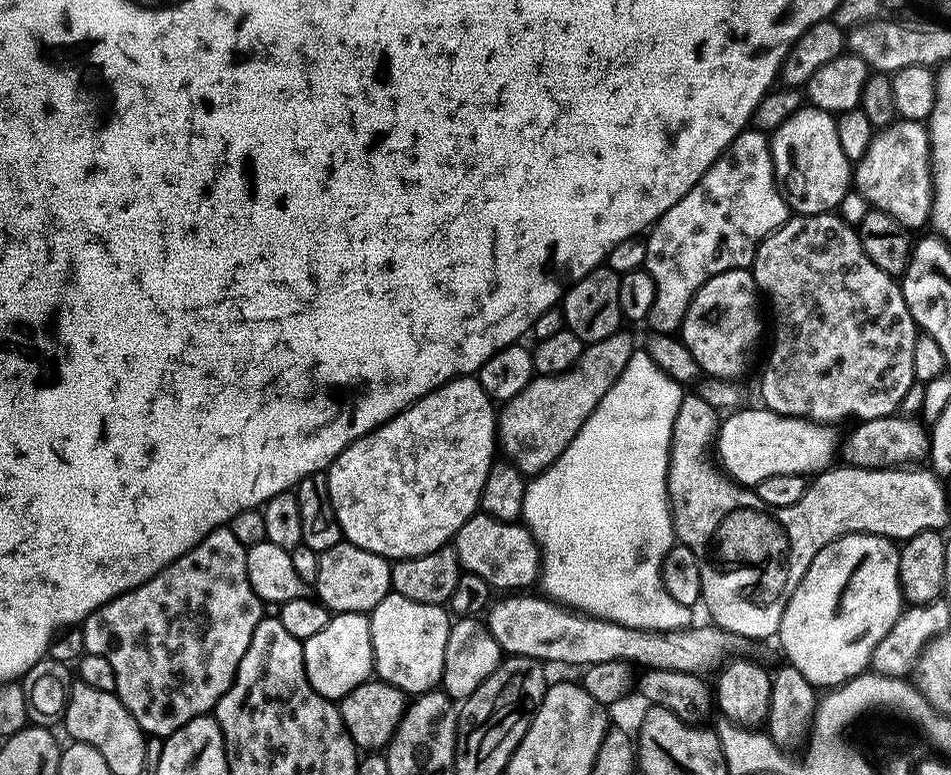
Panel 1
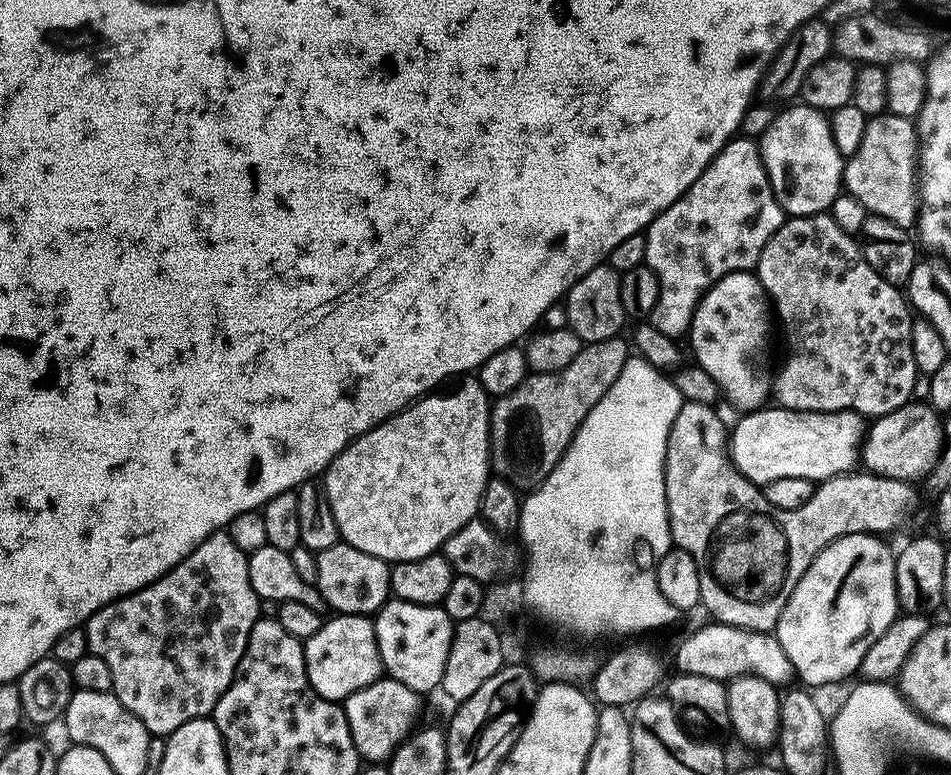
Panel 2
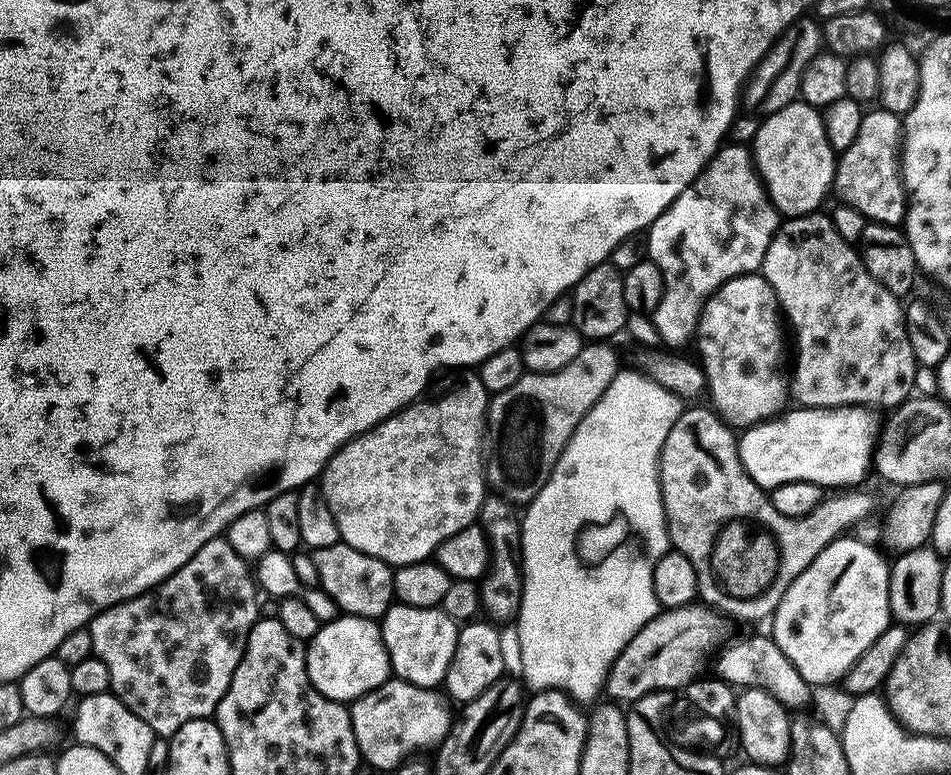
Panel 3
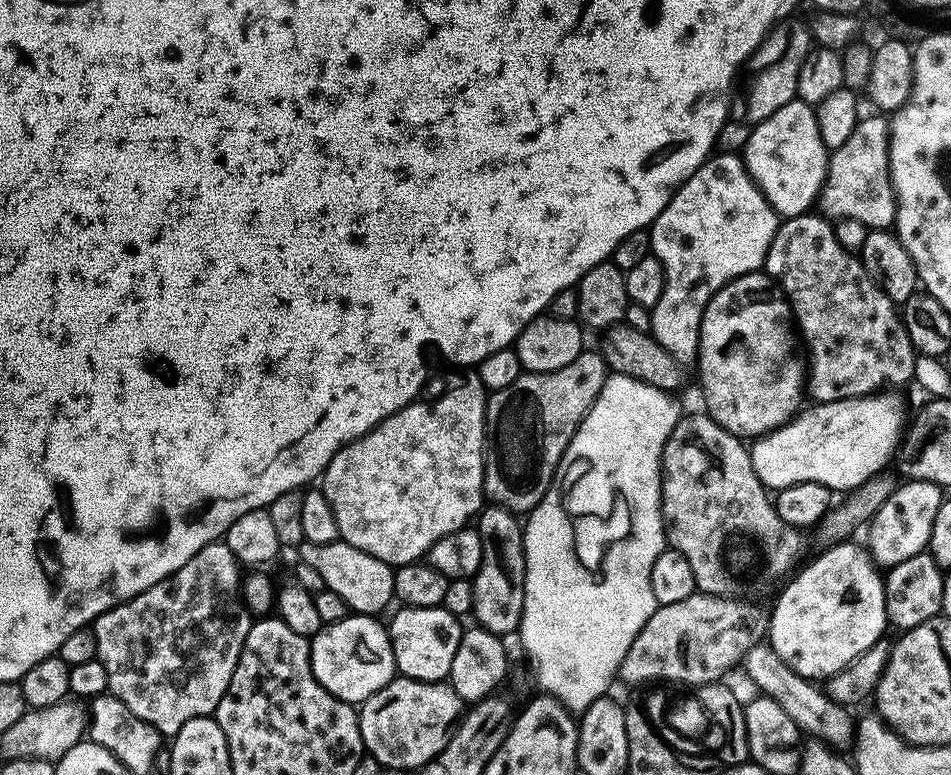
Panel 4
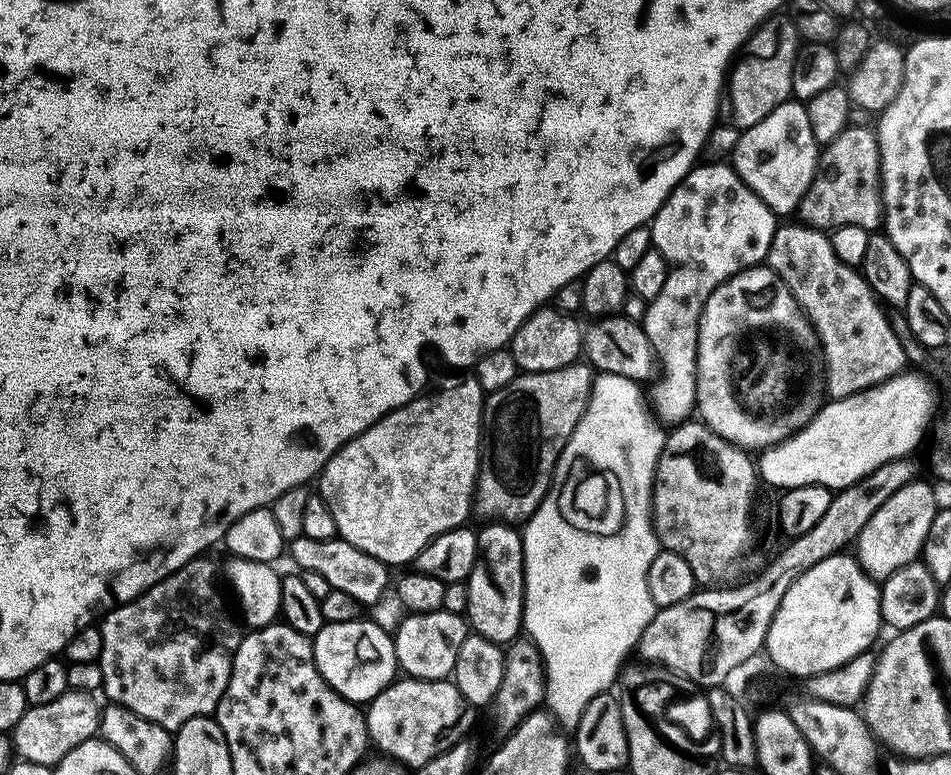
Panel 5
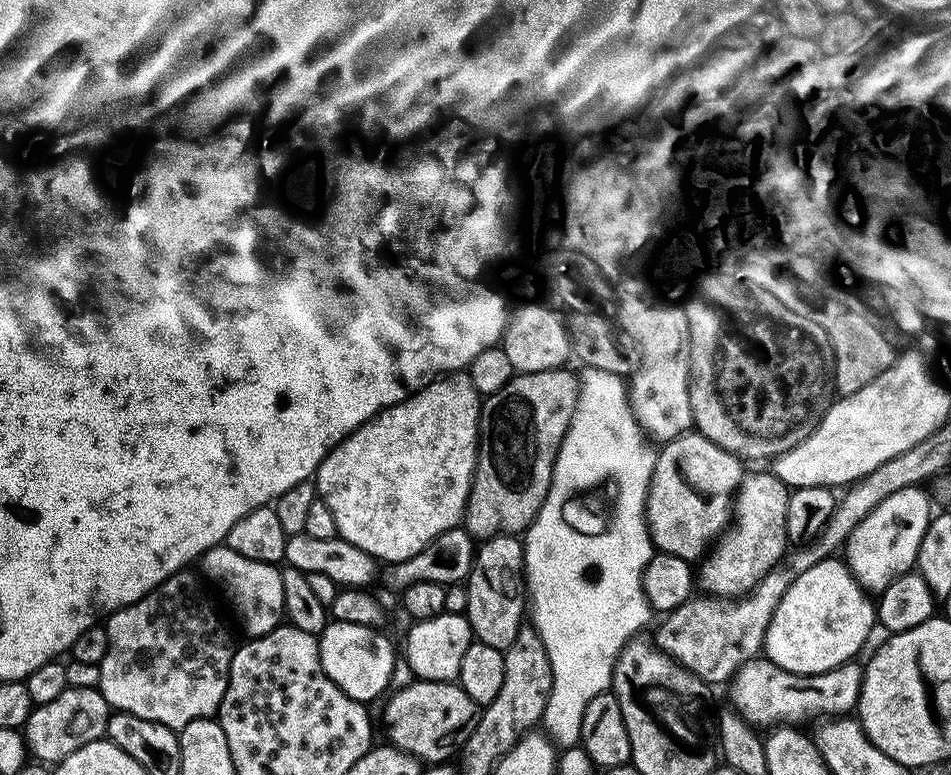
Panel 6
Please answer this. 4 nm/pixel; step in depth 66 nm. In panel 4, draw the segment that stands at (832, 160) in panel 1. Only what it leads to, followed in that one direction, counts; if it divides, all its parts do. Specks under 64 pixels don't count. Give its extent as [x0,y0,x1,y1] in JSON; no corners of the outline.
[742,99,830,217]

